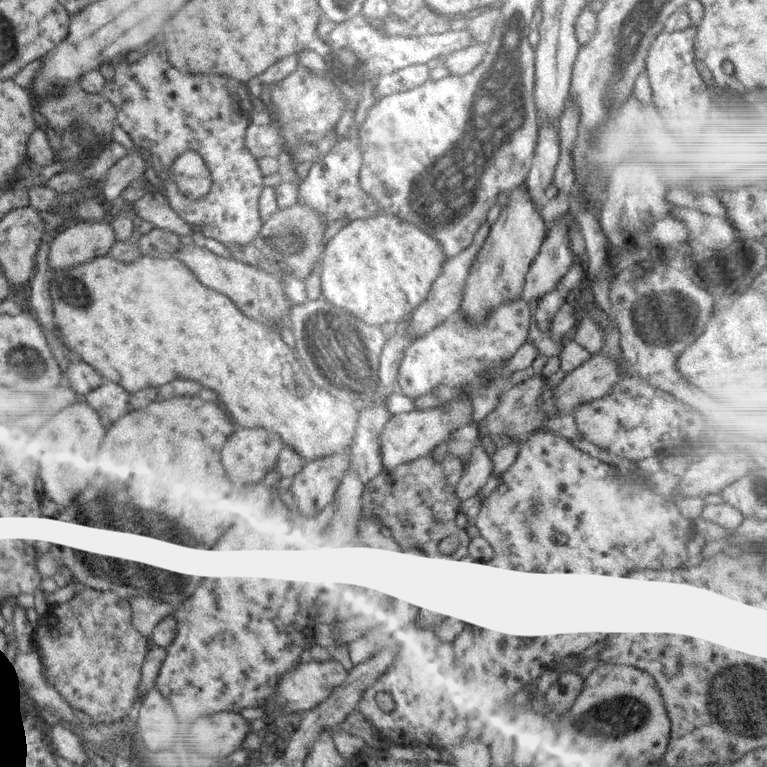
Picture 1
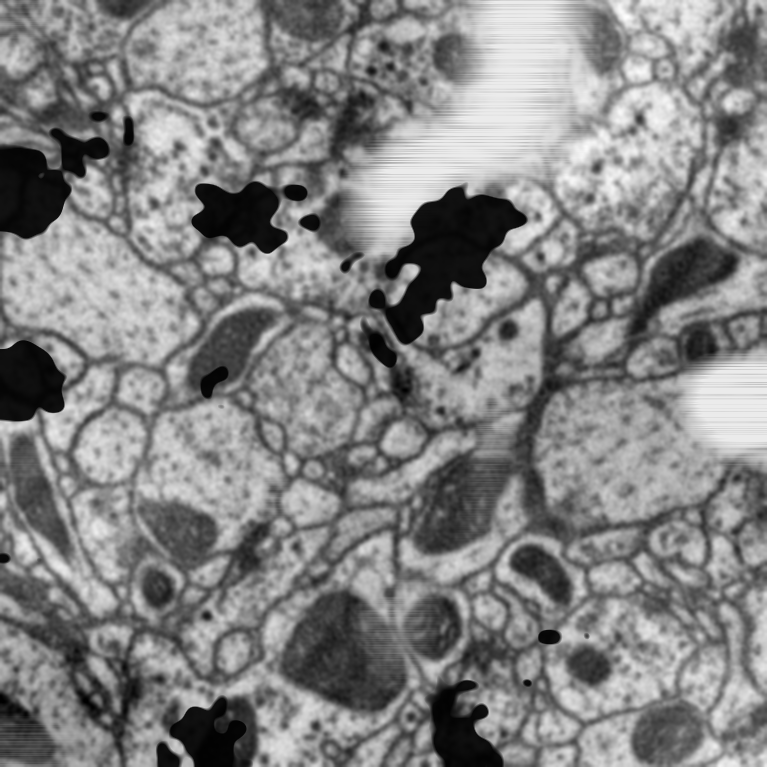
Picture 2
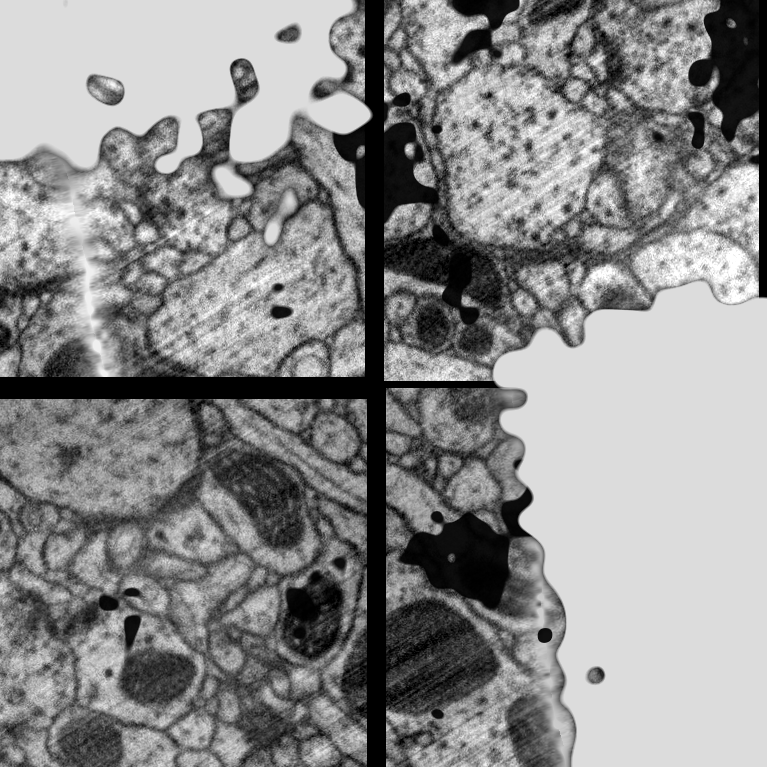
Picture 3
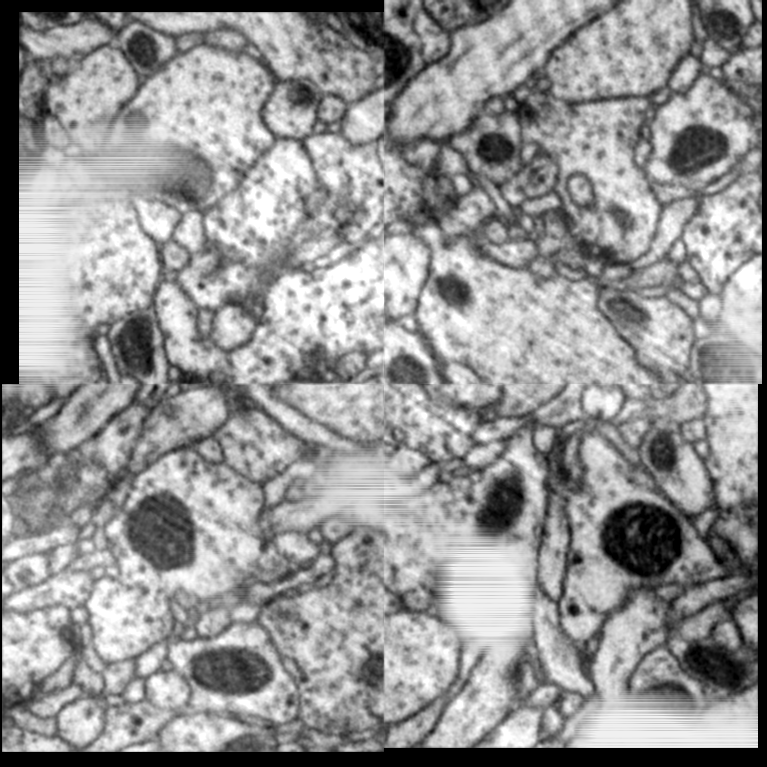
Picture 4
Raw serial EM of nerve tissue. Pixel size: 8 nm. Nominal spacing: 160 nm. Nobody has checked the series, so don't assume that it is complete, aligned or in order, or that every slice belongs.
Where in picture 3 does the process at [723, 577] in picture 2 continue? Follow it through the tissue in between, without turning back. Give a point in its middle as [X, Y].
[30, 548]

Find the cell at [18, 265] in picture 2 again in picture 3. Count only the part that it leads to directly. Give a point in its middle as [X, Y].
[242, 315]

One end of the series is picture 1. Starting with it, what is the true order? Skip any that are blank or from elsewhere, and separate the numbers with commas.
1, 4, 3, 2

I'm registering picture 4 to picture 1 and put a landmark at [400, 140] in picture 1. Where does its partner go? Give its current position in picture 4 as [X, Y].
[397, 538]

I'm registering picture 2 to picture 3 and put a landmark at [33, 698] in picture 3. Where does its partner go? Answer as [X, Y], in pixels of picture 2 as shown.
[714, 691]

